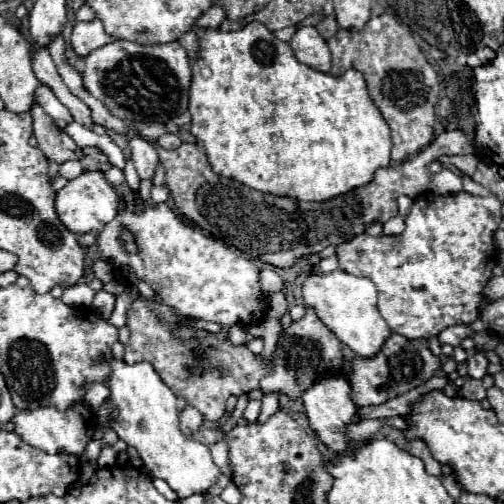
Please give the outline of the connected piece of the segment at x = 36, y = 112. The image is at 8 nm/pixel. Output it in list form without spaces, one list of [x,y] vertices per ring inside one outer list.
[[[33,105],[33,135],[37,137],[39,149],[45,153],[45,157],[63,163],[69,159],[81,159],[81,149],[77,143],[63,131],[53,125],[53,119],[41,109],[41,105]]]

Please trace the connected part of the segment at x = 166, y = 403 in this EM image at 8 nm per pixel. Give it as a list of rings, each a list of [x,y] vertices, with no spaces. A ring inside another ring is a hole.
[[[111,359],[111,371],[113,371],[109,377],[111,399],[97,413],[99,423],[109,425],[119,435],[119,439],[135,447],[151,475],[165,479],[179,499],[187,499],[195,493],[205,493],[209,487],[213,487],[221,471],[213,463],[207,445],[197,443],[181,433],[177,397],[161,381],[155,369],[149,363],[127,365],[125,361]],[[113,407],[119,409],[117,419],[109,419],[109,411]]]

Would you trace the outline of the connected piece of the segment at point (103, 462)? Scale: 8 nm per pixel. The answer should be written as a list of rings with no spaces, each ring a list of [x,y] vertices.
[[[105,447],[105,449],[101,451],[99,459],[97,459],[97,465],[99,465],[99,467],[111,467],[111,465],[115,465],[115,459],[117,459],[115,449],[113,449],[113,447]]]

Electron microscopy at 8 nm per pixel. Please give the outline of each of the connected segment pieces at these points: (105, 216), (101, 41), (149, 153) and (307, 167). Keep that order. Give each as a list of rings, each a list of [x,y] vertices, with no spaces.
[[[83,171],[79,177],[69,179],[63,189],[57,191],[55,211],[61,223],[73,233],[99,233],[117,213],[117,191],[101,171]]]
[[[93,19],[89,23],[75,23],[71,33],[71,47],[79,57],[89,55],[93,49],[99,49],[113,41],[105,31],[99,19]]]
[[[131,137],[129,149],[131,149],[131,161],[133,161],[139,177],[141,179],[153,179],[155,169],[159,165],[159,157],[157,157],[155,147],[141,137]]]
[[[259,21],[239,31],[201,29],[193,25],[179,43],[187,51],[193,71],[189,89],[191,135],[203,143],[215,173],[261,193],[299,201],[327,201],[367,185],[379,167],[389,167],[393,145],[389,127],[369,99],[365,79],[359,71],[349,69],[341,77],[333,77],[311,69],[299,63],[293,49]]]

